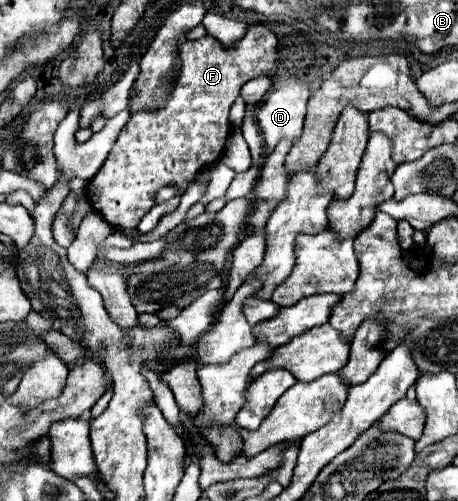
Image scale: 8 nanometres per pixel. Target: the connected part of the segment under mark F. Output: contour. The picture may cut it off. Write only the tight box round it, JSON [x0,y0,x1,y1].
[88,24,276,228]

